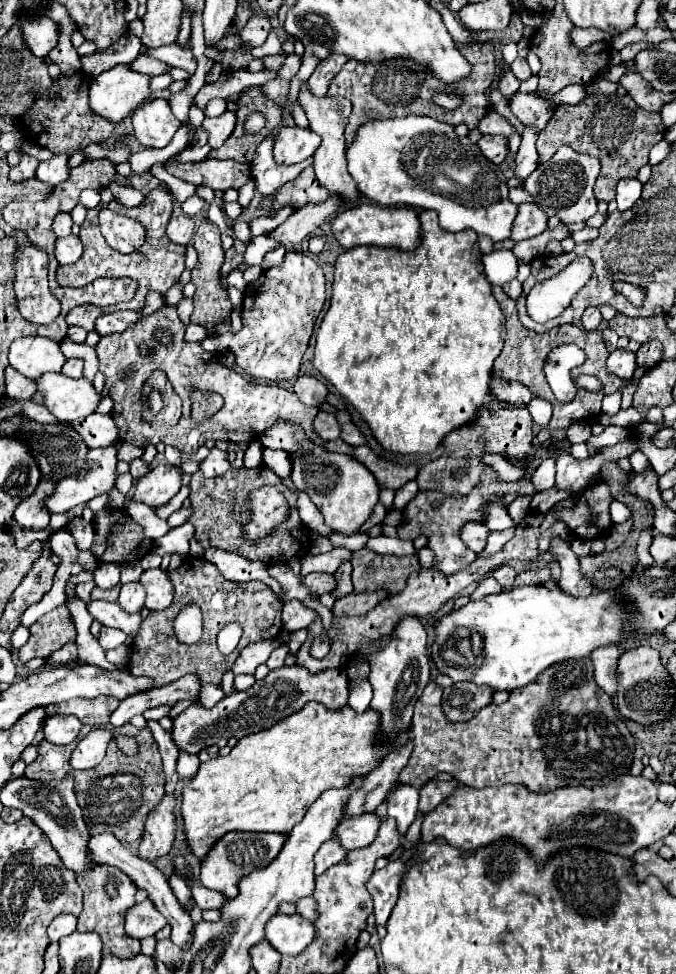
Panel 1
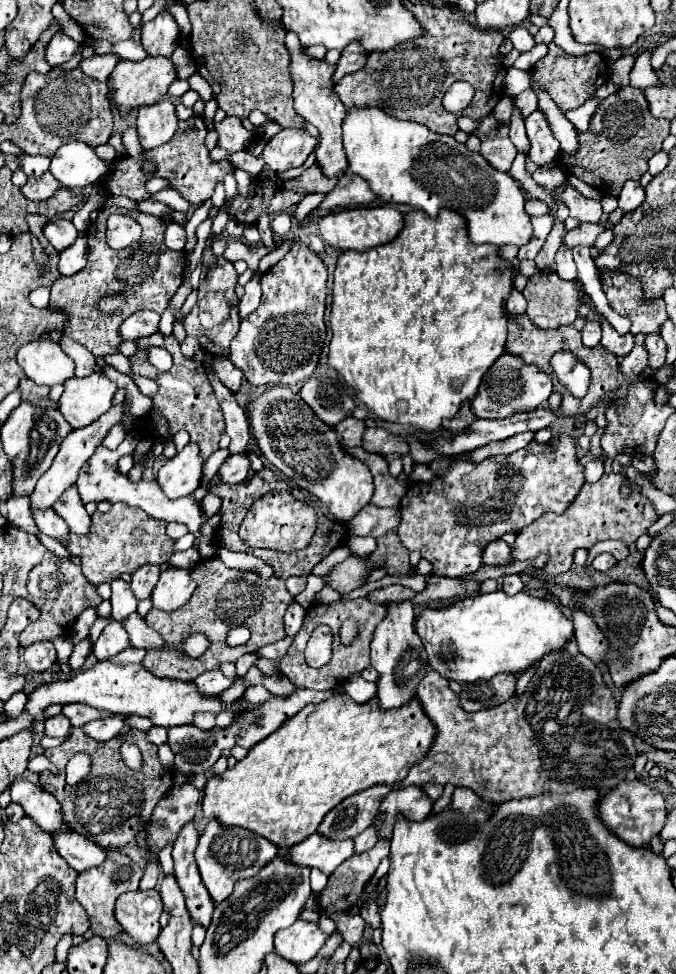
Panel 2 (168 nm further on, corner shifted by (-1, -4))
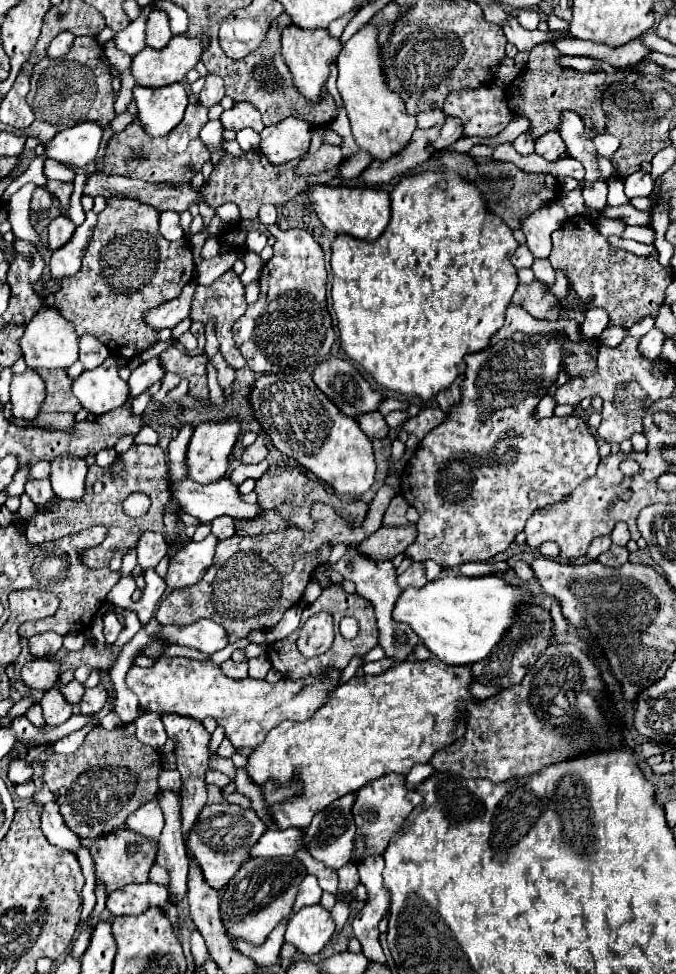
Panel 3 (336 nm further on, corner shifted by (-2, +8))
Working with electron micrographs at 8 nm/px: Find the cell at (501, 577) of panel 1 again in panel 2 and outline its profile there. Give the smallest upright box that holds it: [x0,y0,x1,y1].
[502,574,524,594]

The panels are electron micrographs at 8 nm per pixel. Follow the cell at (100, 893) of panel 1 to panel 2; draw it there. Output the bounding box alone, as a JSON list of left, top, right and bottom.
[76,850,142,938]

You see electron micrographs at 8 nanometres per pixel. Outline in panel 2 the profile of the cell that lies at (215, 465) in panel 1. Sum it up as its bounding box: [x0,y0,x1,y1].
[218,452,250,484]

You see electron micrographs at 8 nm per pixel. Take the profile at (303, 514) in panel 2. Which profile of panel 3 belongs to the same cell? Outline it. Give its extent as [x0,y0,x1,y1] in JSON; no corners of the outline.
[155,486,397,644]

